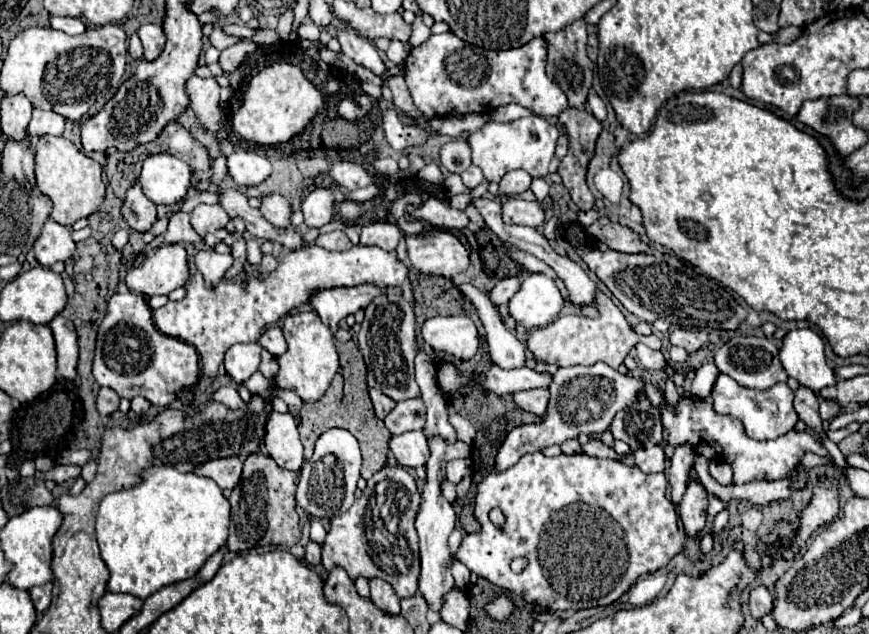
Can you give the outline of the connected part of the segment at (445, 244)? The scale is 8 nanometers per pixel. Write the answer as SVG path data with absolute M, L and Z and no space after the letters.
M431 229L419 235L409 235L407 247L411 267L423 275L453 279L463 275L469 267L469 251L449 231Z

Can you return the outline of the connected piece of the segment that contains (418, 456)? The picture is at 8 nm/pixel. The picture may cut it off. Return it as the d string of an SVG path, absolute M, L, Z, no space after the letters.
M409 431L409 433L401 433L397 437L391 439L389 443L395 459L399 461L399 465L415 469L427 463L429 459L429 443L423 431Z

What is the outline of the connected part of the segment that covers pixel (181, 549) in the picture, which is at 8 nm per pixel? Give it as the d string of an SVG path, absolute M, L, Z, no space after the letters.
M157 465L145 467L141 471L141 483L139 485L129 487L129 489L121 489L121 491L115 491L115 493L109 493L101 501L101 509L99 509L99 515L97 515L97 539L99 539L103 561L107 563L109 573L111 573L111 577L107 581L107 589L113 591L113 593L129 593L133 597L147 599L149 595L153 595L155 591L159 591L165 585L171 585L171 583L177 583L177 581L183 581L183 579L189 579L189 577L197 575L197 571L203 567L203 563L225 545L227 533L229 533L229 501L223 497L219 485L213 479L201 477L201 475L193 475L193 473L179 473L177 469L167 467L167 465L163 465L163 467L157 467Z

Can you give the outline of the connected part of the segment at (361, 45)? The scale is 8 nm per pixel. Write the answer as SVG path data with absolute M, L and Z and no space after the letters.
M337 29L337 41L341 43L341 51L357 65L373 71L375 75L381 75L387 69L373 43L357 35L353 29Z

